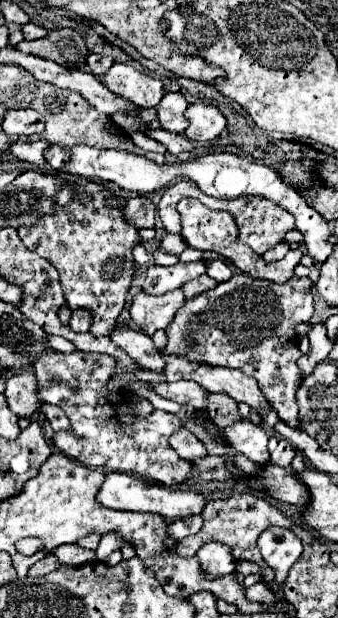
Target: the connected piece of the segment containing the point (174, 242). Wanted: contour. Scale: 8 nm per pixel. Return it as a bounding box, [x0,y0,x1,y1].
[161,234,187,254]

